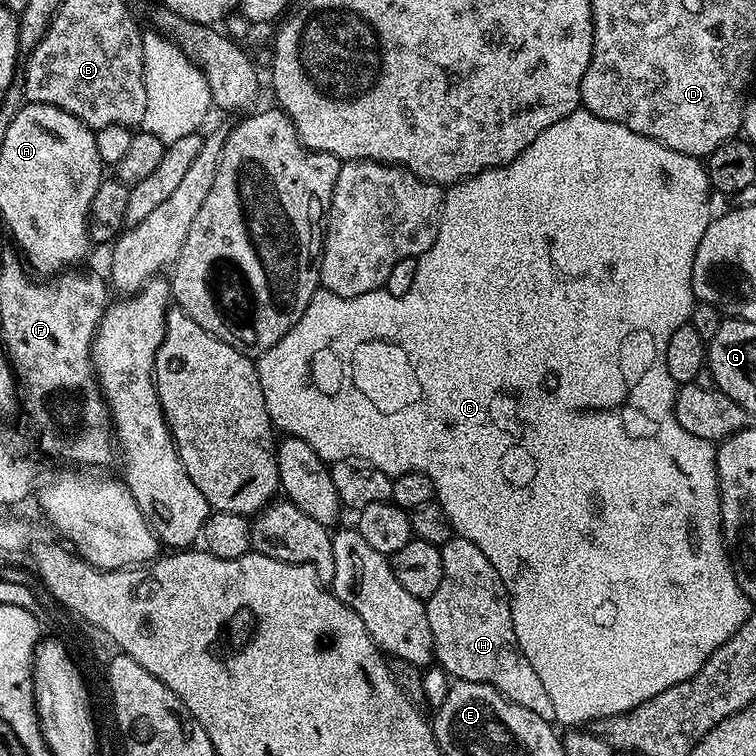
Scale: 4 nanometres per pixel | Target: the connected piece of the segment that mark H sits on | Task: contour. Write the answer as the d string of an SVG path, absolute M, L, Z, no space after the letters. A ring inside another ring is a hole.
M457 535L443 544L440 553L442 582L438 582L438 590L426 601L430 634L436 647L435 663L449 677L494 686L510 702L526 706L526 710L538 714L538 718L555 721L546 686L542 686L542 678L538 678L516 641L508 591L490 558L486 558L474 542Z

